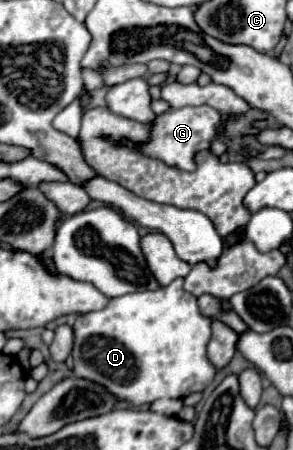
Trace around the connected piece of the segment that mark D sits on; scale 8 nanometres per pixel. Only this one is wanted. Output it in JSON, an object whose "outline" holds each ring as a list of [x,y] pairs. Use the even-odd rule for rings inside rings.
{"outline":[[[176,278],[170,286],[164,286],[164,288],[158,288],[158,290],[152,290],[152,292],[132,292],[132,294],[124,294],[120,298],[112,298],[102,310],[98,312],[88,312],[88,314],[82,314],[76,318],[74,322],[74,348],[72,348],[72,358],[74,358],[74,374],[78,378],[84,378],[84,380],[90,380],[90,382],[96,382],[104,388],[108,388],[108,392],[112,392],[116,396],[118,402],[130,402],[130,406],[150,406],[154,400],[158,398],[186,398],[188,394],[192,392],[202,392],[206,386],[212,384],[214,380],[214,366],[208,362],[206,358],[206,346],[210,342],[210,318],[202,316],[200,314],[200,308],[198,308],[198,302],[196,302],[196,296],[192,296],[190,292],[186,292],[182,288],[184,280],[182,278]]]}

